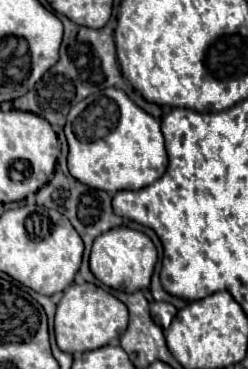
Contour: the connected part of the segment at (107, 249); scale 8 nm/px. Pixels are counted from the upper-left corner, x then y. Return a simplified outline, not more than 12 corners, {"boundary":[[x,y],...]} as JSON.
{"boundary":[[142,231],[96,237],[90,271],[106,287],[150,285],[158,251]]}

